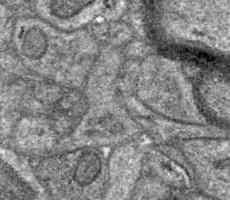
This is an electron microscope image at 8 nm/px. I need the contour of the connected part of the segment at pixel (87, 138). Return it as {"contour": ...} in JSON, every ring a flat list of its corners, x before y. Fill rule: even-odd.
{"contour":[[107,43,100,44,98,56,88,73,86,83,82,89,88,108,76,122,71,133,58,137,50,155,65,154,86,147,110,150,130,140,144,139,144,130,125,108,122,102,122,95,119,93,115,83,125,60,122,48,113,47]]}

